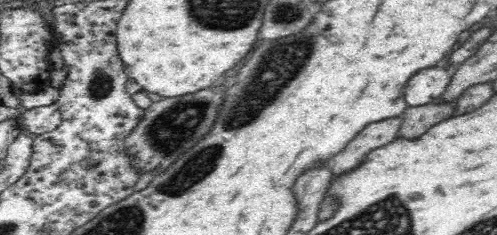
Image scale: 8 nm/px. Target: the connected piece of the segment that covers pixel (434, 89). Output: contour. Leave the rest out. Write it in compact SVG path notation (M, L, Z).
M437 67L417 74L417 78L413 78L413 82L409 82L409 86L405 88L408 106L425 106L439 98L447 90L452 79L451 72Z

